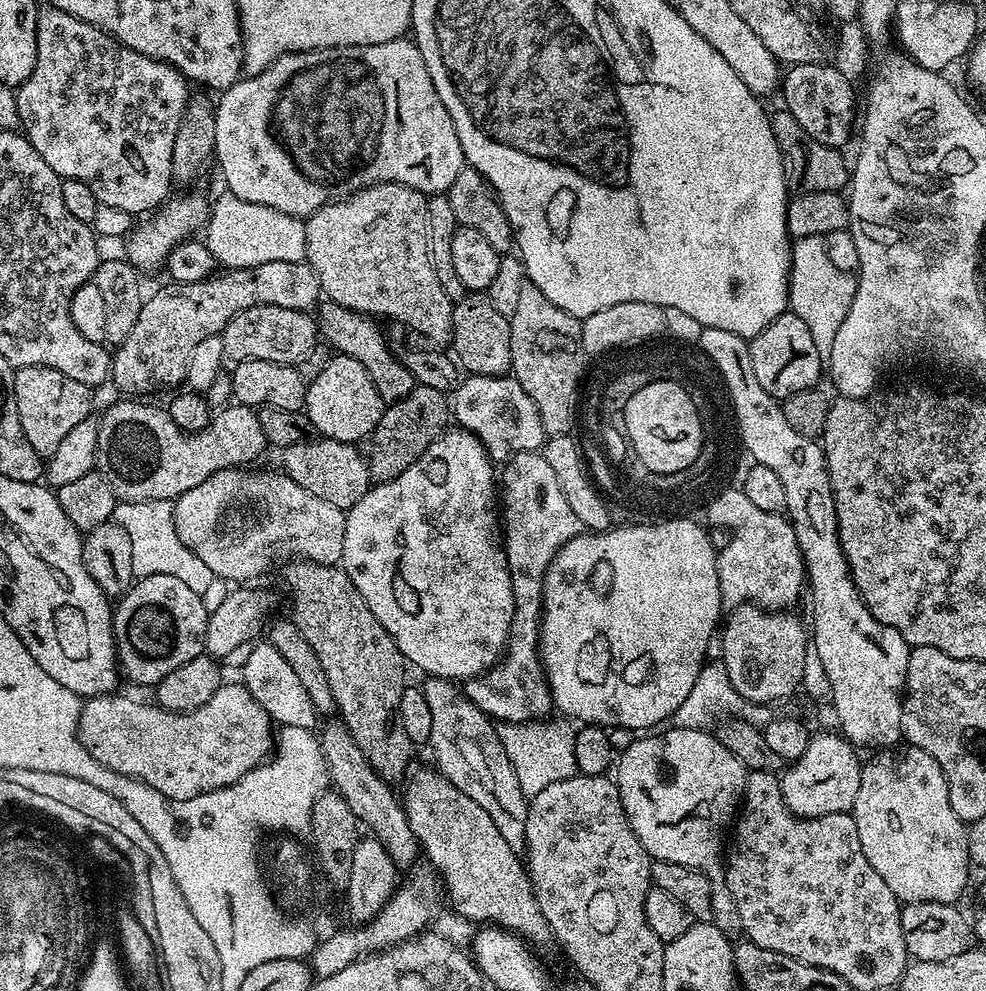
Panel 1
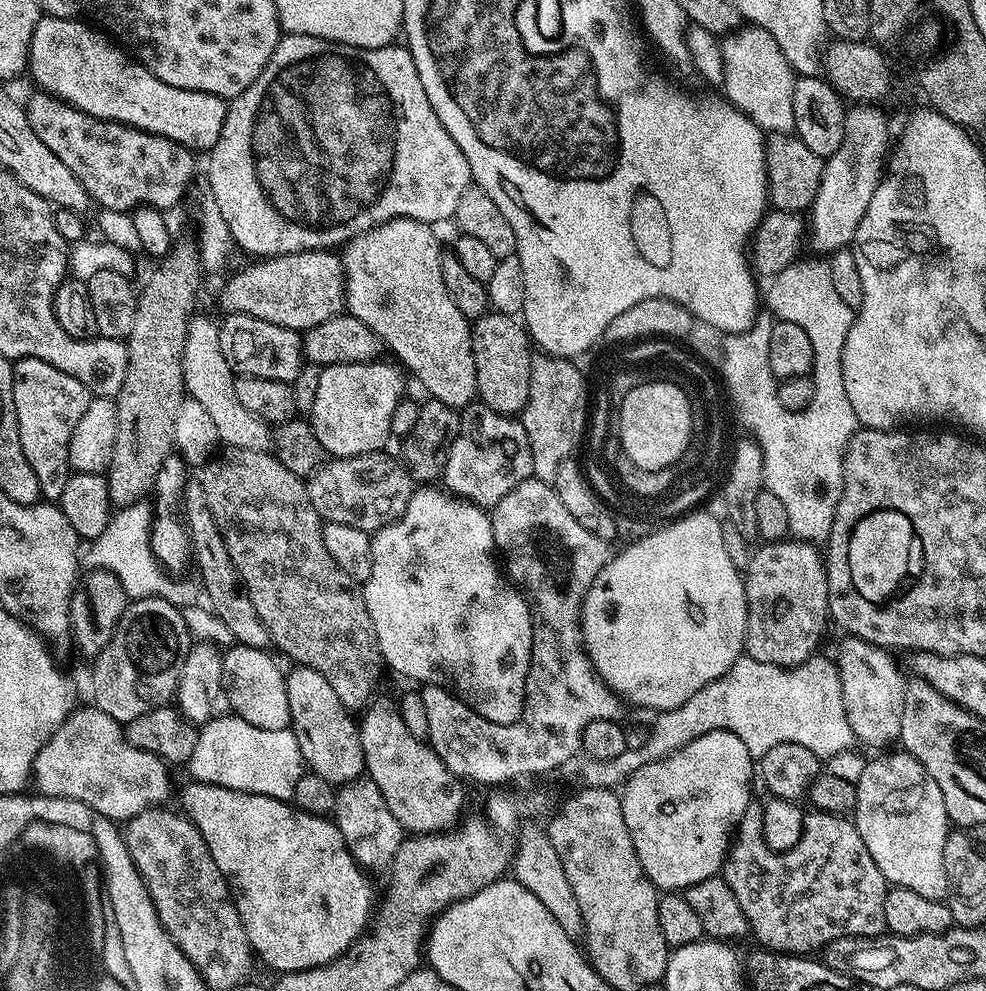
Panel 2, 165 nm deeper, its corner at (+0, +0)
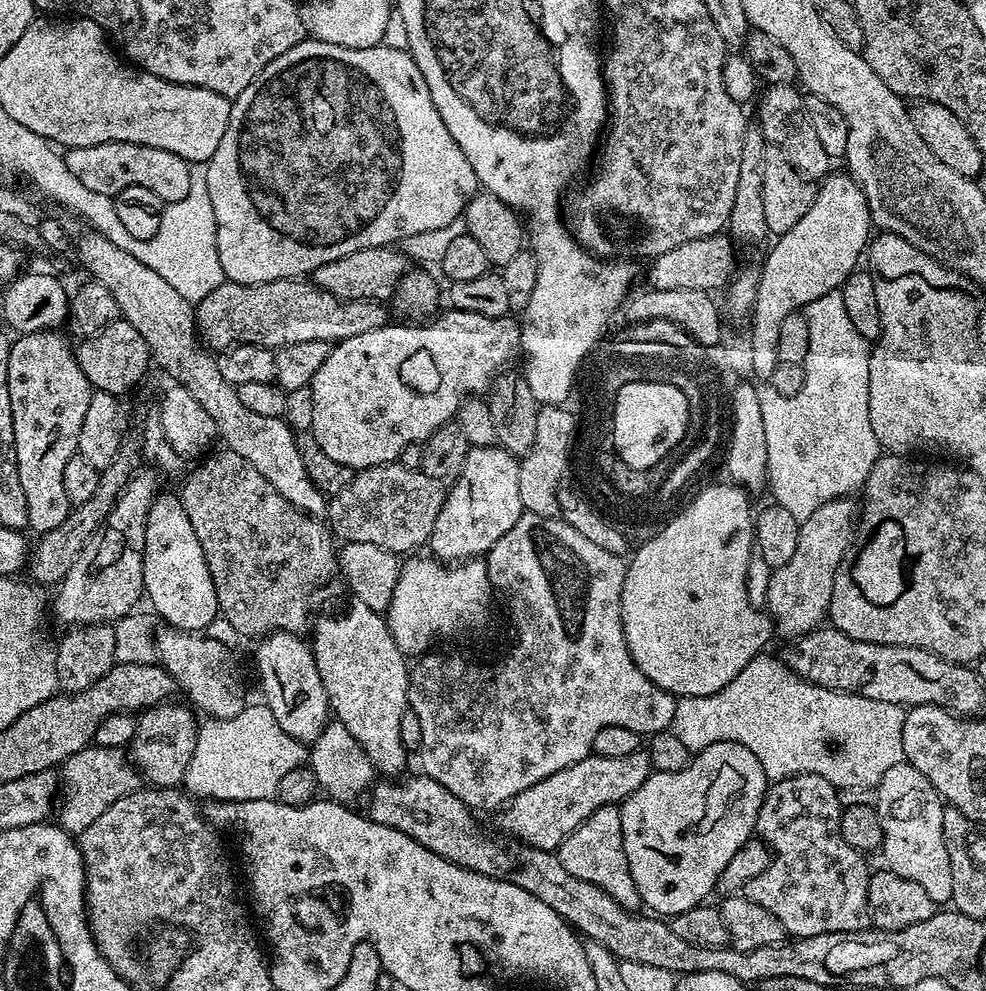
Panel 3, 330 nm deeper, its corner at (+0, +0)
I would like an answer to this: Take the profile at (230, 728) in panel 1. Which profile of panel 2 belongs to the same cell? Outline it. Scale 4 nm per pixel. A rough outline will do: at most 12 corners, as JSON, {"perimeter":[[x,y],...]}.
{"perimeter":[[98,707],[38,750],[31,783],[113,822],[160,806],[169,765]]}

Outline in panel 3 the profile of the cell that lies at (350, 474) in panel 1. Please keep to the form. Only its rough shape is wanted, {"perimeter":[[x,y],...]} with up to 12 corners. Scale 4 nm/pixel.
{"perimeter":[[399,462],[359,469],[327,501],[341,541],[412,554],[445,485]]}

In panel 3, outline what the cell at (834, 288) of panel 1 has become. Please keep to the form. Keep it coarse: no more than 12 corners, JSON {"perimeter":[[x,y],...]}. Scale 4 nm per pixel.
{"perimeter":[[842,294],[803,309],[806,382],[760,400],[768,490],[801,522],[882,455],[871,343]]}

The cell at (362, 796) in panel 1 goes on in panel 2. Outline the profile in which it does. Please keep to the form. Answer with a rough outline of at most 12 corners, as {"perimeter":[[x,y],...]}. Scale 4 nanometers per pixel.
{"perimeter":[[318,670],[286,676],[307,771],[334,786],[365,775],[360,729]]}

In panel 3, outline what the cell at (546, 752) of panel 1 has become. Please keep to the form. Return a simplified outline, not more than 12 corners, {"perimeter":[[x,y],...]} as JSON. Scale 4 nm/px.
{"perimeter":[[769,654],[676,701],[695,754],[738,742],[769,781],[875,789],[905,709]]}

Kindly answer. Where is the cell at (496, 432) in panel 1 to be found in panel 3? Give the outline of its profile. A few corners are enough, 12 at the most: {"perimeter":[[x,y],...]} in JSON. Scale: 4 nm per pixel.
{"perimeter":[[469,447],[427,547],[483,557],[525,513],[520,461]]}

